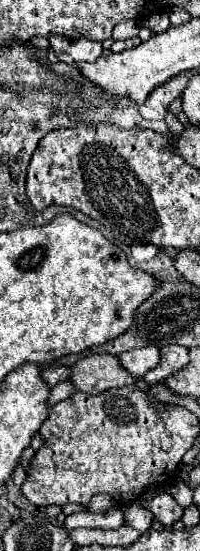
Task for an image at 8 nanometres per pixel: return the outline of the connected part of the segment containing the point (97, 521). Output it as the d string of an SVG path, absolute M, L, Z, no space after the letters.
M109 508L105 512L75 512L69 514L65 520L67 530L75 528L103 528L103 530L113 530L119 528L125 522L123 510L121 508Z

